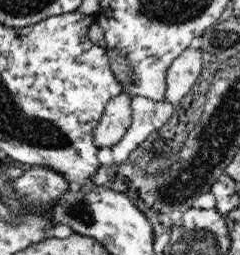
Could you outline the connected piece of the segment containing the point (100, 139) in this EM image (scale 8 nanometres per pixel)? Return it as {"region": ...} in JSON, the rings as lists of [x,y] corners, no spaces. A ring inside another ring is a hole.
{"region":[[[127,93],[112,97],[105,106],[99,125],[94,131],[94,142],[98,149],[113,147],[121,141],[131,125],[131,98]]]}

